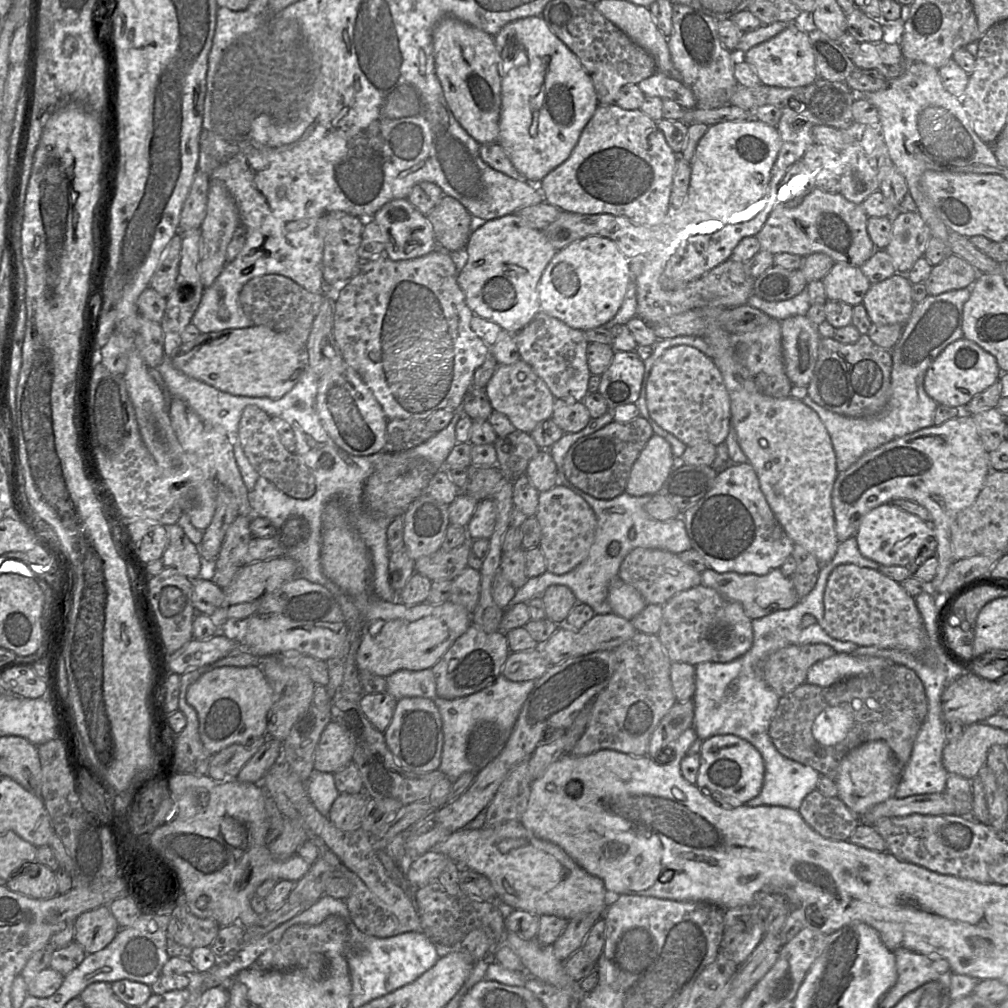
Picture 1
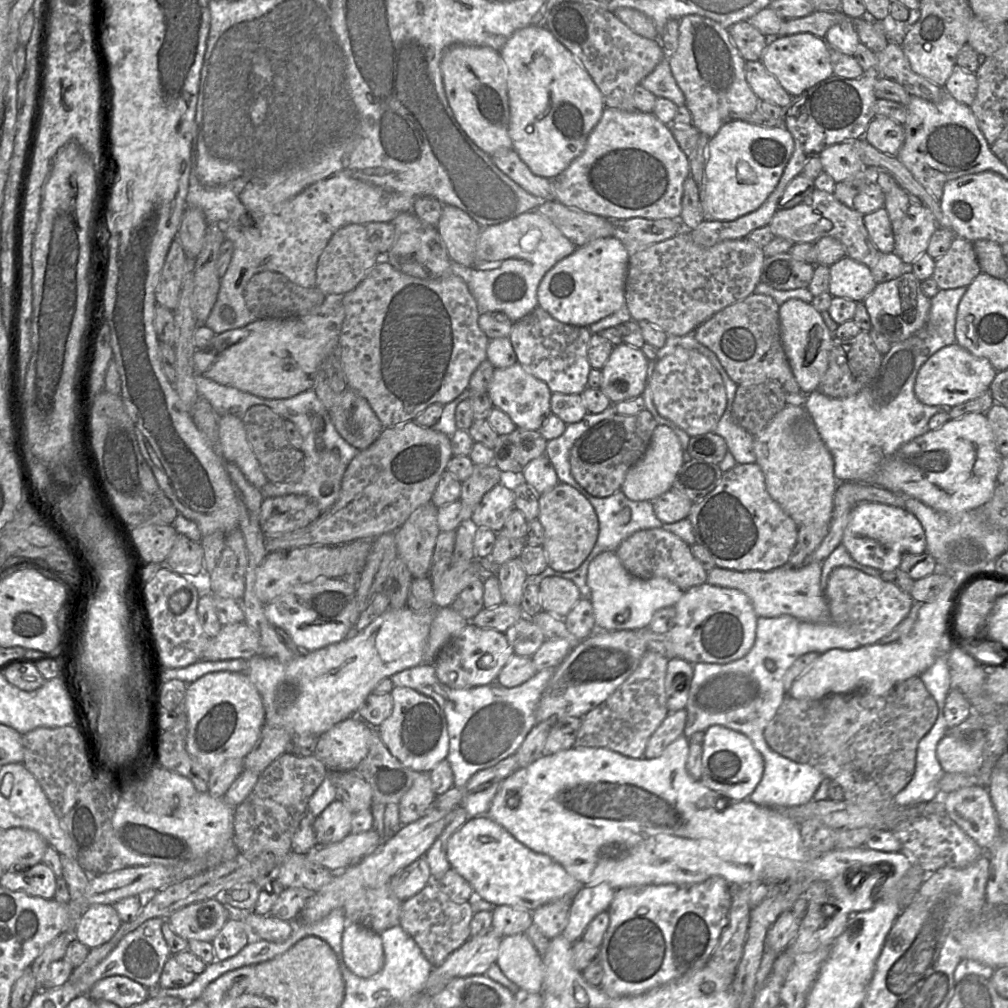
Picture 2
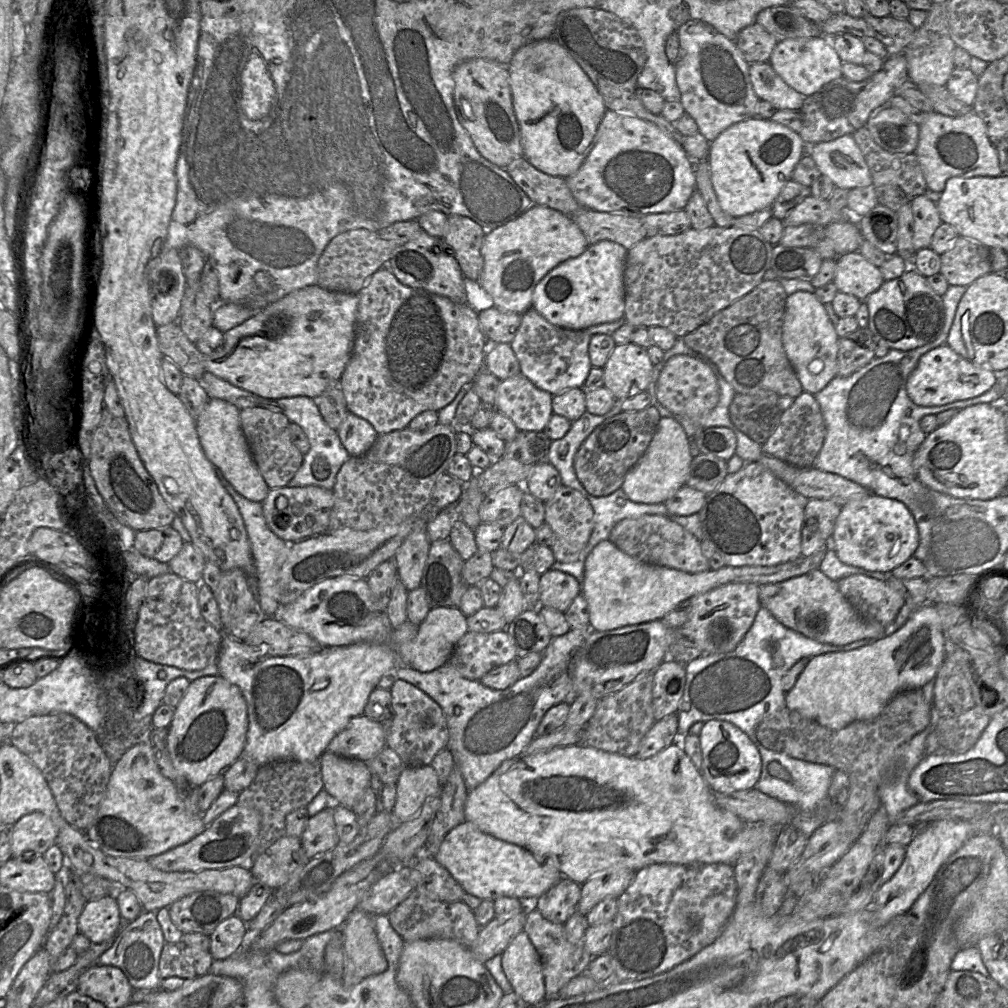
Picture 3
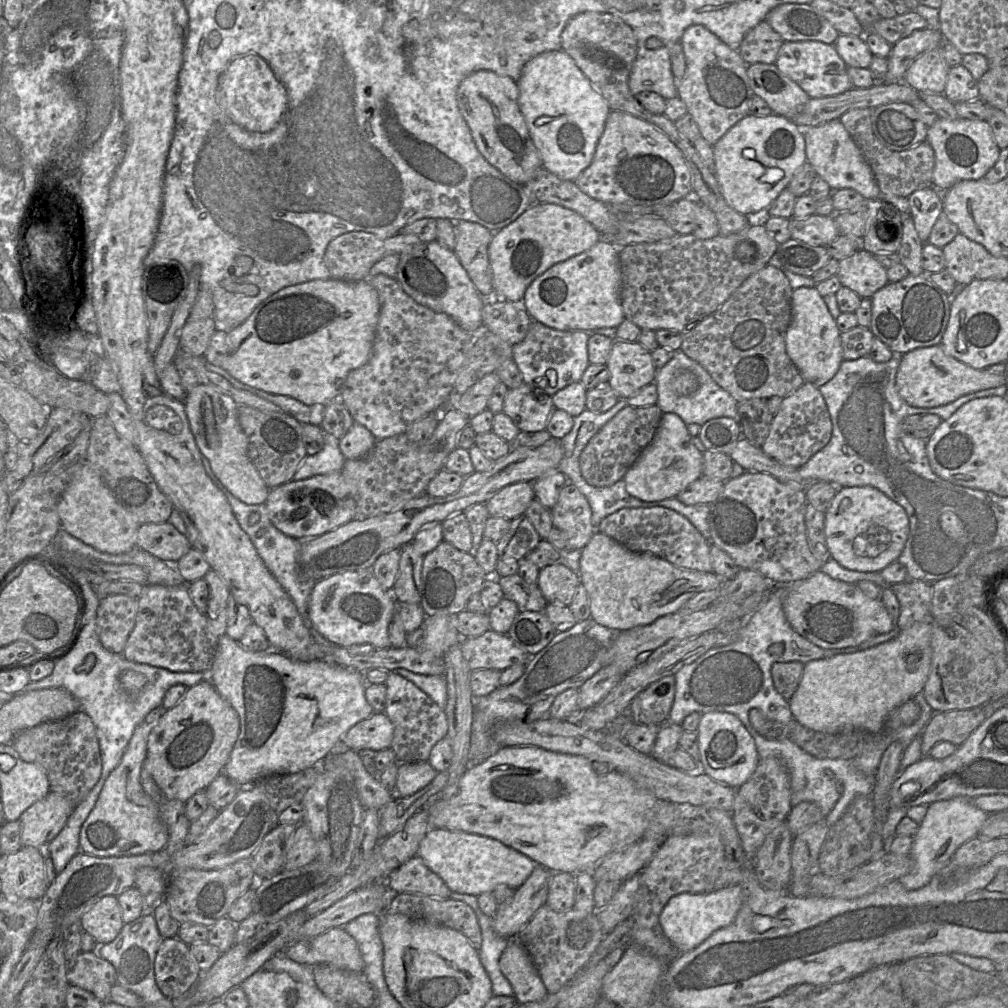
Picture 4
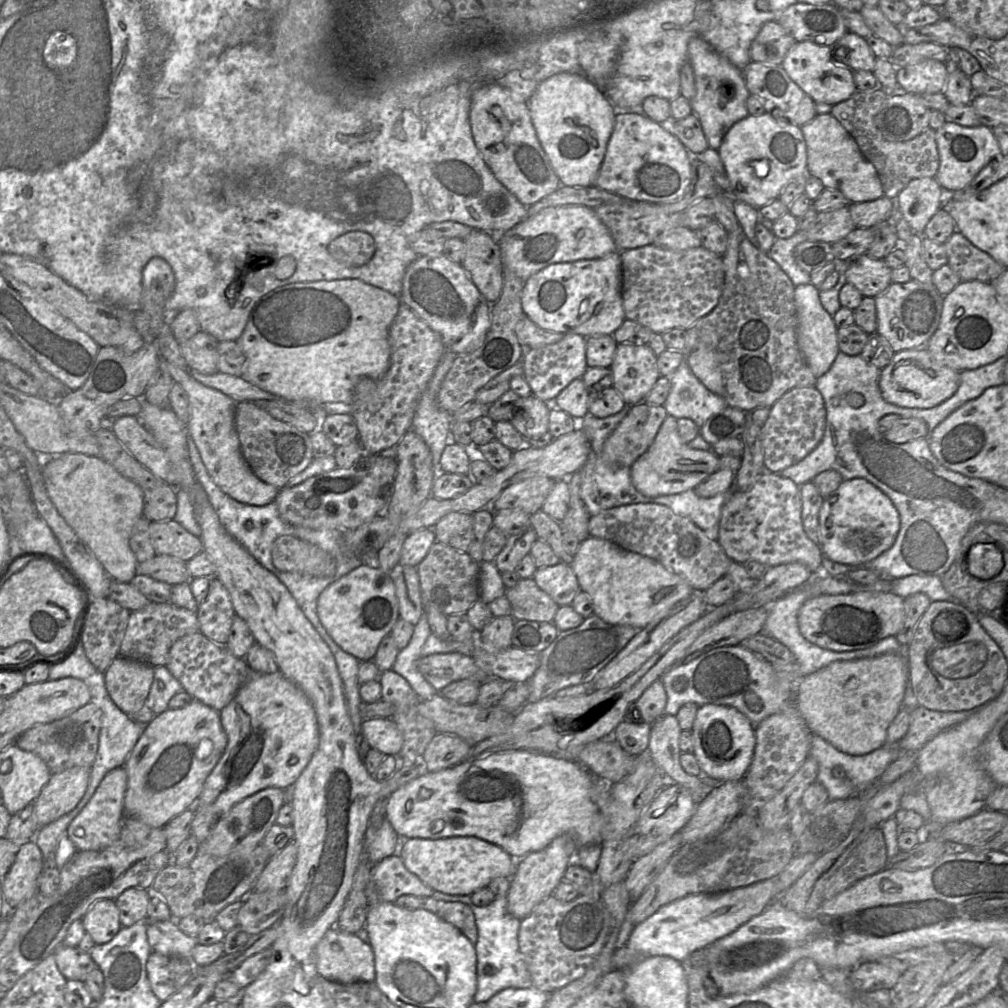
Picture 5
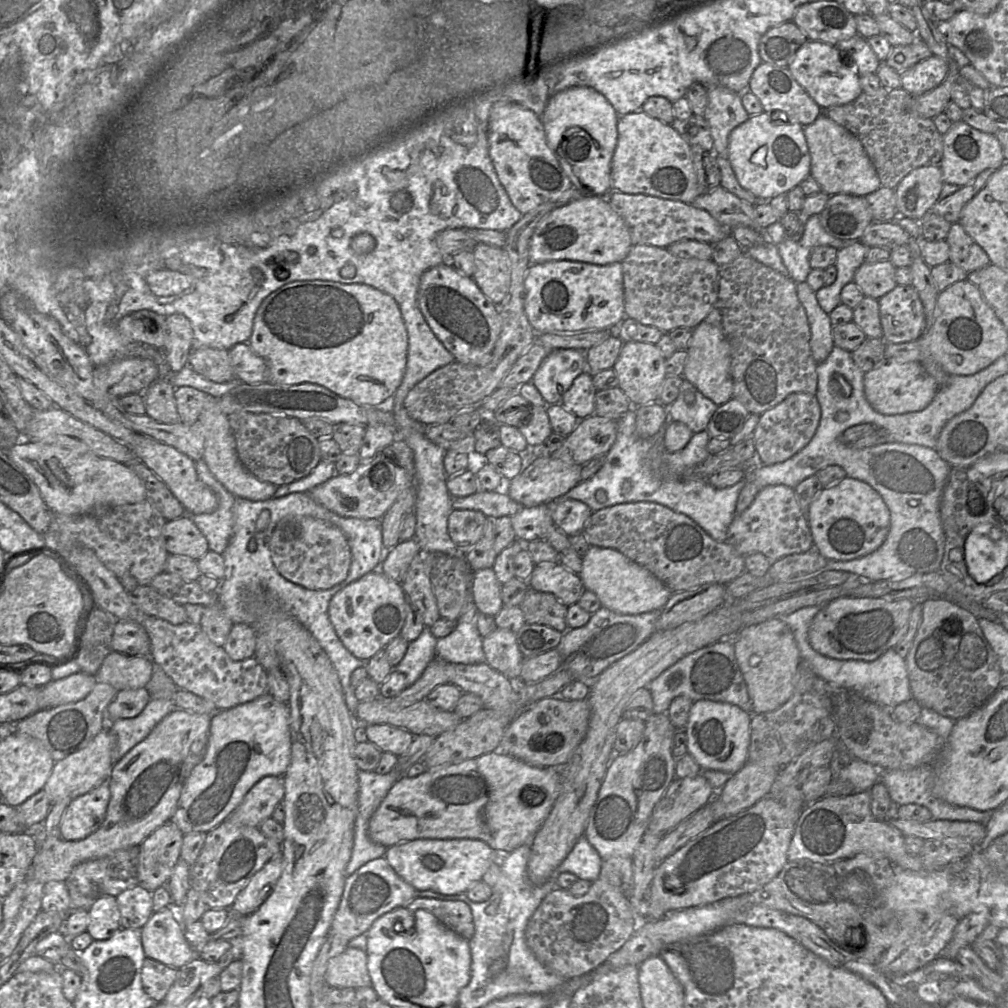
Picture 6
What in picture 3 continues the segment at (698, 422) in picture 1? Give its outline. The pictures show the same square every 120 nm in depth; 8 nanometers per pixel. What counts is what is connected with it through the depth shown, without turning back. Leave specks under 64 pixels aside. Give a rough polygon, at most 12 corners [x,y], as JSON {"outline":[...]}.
{"outline":[[671,357],[656,383],[667,410],[699,420],[717,405],[712,369]]}

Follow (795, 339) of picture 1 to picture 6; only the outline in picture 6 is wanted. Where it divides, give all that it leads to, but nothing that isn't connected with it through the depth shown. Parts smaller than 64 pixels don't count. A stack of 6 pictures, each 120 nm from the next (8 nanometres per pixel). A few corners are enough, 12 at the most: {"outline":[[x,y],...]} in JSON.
{"outline":[[806,282],[796,293],[810,326],[816,363],[824,362],[834,345],[829,314]]}

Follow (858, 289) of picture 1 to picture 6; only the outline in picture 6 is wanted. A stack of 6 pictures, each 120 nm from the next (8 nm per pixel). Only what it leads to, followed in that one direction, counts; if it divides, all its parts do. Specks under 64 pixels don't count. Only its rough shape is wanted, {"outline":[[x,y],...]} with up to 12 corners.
{"outline":[[890,260],[863,262],[853,281],[879,299],[897,285]]}

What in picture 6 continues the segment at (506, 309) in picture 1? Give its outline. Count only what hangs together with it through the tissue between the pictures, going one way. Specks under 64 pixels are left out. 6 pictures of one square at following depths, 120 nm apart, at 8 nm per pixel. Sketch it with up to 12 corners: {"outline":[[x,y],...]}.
{"outline":[[607,198],[554,209],[529,243],[531,264],[607,265],[630,252]]}

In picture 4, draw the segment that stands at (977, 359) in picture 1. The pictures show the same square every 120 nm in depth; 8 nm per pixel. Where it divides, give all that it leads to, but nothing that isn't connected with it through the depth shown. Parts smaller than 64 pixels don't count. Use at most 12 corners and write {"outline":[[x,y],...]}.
{"outline":[[941,344],[900,356],[896,385],[911,406],[933,408],[1006,385]]}

